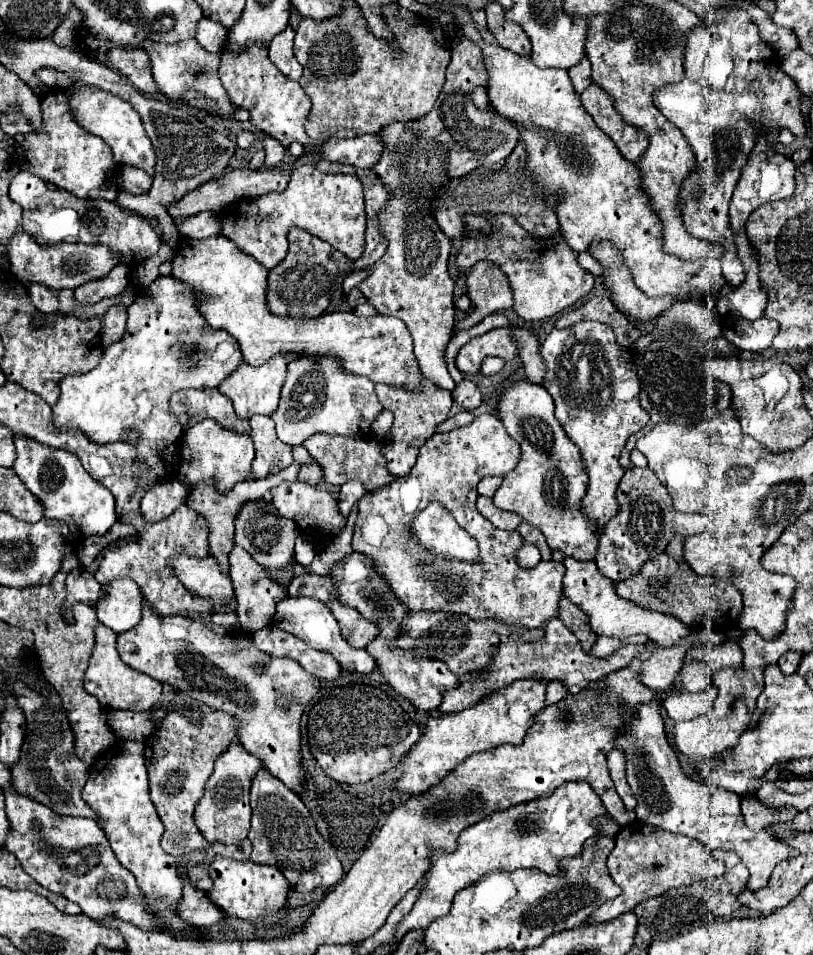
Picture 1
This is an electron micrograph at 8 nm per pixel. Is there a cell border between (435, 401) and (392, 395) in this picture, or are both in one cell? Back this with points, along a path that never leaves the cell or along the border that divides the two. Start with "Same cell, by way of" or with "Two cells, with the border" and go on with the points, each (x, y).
Same cell, by way of (414, 397)

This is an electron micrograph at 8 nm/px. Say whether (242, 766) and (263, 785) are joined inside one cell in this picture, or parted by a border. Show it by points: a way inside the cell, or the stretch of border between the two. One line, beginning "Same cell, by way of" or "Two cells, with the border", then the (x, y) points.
Two cells, with the border (247, 839), (251, 828), (252, 812), (254, 811), (249, 799), (252, 782), (255, 780), (256, 774), (261, 769), (265, 769)

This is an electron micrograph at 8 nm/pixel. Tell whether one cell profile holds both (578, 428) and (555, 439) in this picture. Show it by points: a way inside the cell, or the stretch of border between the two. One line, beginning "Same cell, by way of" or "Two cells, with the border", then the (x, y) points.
Two cells, with the border (542, 385), (553, 398), (555, 417), (562, 425), (566, 436), (578, 446), (581, 452), (584, 468), (589, 478), (588, 484)

